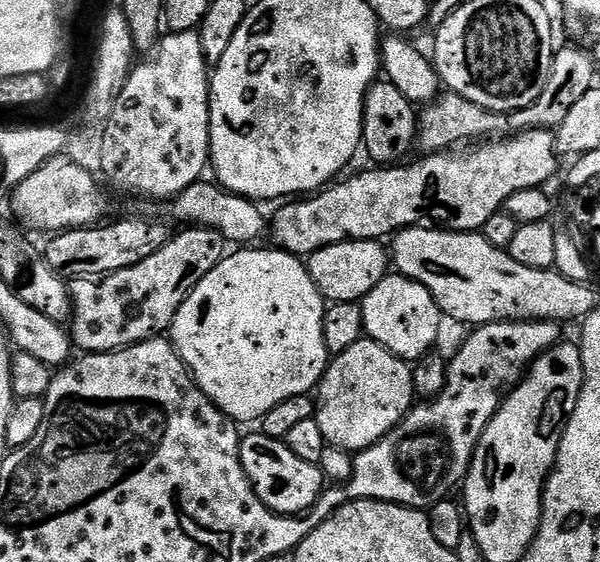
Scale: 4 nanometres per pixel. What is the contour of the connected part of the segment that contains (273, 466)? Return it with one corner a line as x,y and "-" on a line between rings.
261,432
242,438
242,467
254,486
256,496
260,496
262,503
277,514
305,515
313,510
324,489
321,465
302,460
283,439
273,438

